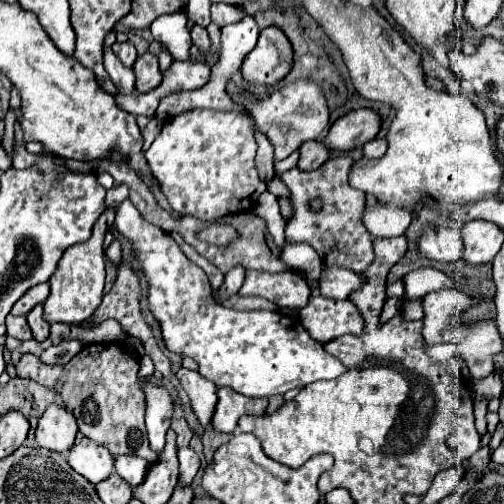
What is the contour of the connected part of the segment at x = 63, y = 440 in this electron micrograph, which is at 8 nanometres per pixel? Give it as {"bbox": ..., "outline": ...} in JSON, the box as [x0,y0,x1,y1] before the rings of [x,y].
{"bbox":[35,405,77,451],"outline":[[[53,405],[45,411],[45,415],[39,419],[39,425],[35,429],[35,441],[39,447],[51,449],[51,451],[67,451],[73,447],[77,435],[77,423],[73,415],[65,407]]]}

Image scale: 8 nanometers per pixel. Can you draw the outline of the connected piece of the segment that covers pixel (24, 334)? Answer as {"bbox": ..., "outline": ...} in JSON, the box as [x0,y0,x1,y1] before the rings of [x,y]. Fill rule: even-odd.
{"bbox":[7,315,31,341],"outline":[[[7,315],[7,335],[23,341],[23,339],[31,339],[31,329],[27,325],[25,317],[13,317]]]}

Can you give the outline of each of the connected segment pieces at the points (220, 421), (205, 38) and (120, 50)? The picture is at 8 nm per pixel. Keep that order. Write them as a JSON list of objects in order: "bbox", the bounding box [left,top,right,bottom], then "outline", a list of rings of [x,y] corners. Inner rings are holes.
[{"bbox":[213,387,267,433],"outline":[[[219,387],[217,395],[219,403],[213,415],[213,429],[219,433],[231,433],[243,415],[265,415],[267,399],[251,399],[229,387]]]},{"bbox":[190,25,211,53],"outline":[[[195,25],[190,31],[190,36],[194,45],[196,45],[200,50],[206,53],[209,52],[211,41],[206,28]]]},{"bbox":[113,41,137,67],"outline":[[[125,41],[125,43],[113,43],[113,53],[125,63],[125,67],[133,67],[133,63],[137,59],[135,47],[129,41]]]}]

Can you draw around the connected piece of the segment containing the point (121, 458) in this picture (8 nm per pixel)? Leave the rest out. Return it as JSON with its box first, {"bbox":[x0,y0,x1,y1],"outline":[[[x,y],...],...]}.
{"bbox":[115,455,149,487],"outline":[[[117,455],[115,459],[115,473],[125,479],[131,487],[137,487],[141,483],[141,479],[145,479],[147,467],[149,463],[137,455]]]}

